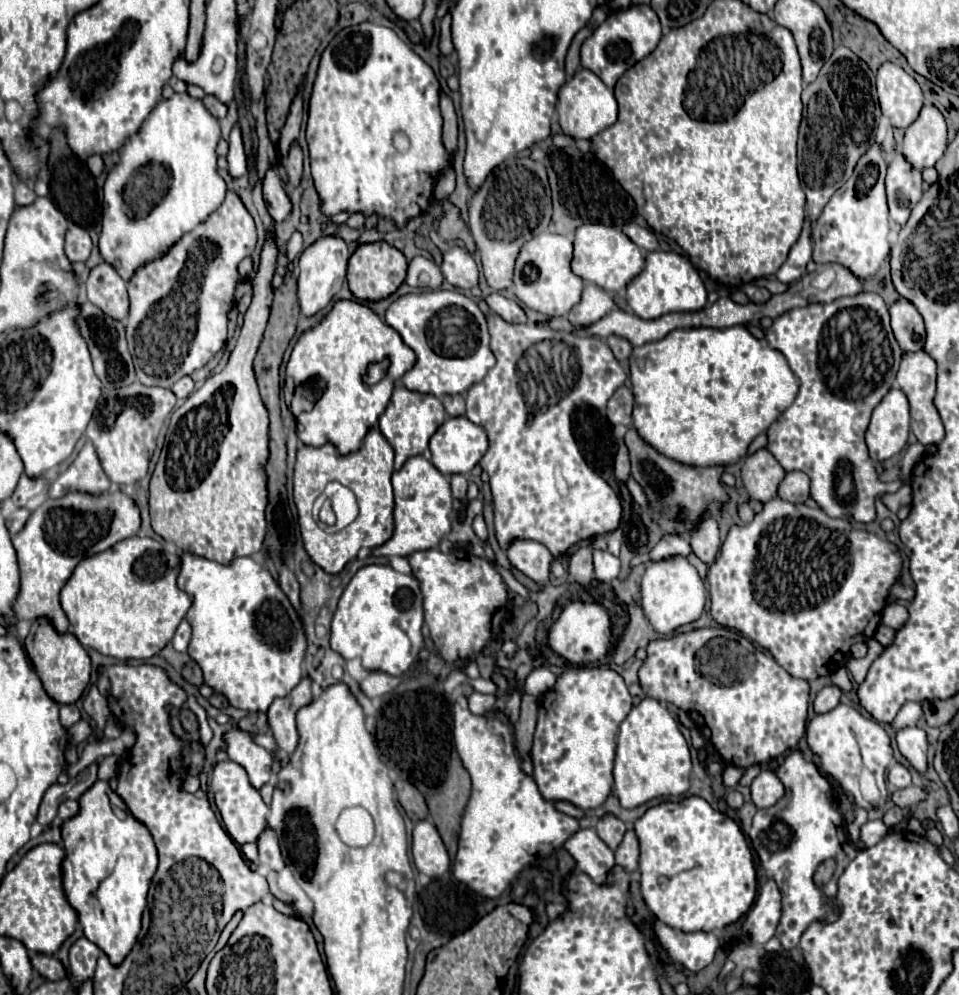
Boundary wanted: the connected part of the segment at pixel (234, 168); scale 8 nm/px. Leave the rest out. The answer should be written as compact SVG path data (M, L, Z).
M239 122L233 126L231 136L229 136L227 162L229 162L229 172L231 172L231 176L237 178L237 176L247 174L247 158L245 158L245 150L243 150L243 136L241 136Z

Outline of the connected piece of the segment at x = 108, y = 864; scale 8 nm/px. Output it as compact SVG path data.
M97 780L79 798L79 804L81 812L63 822L63 848L67 852L67 858L63 860L63 886L69 904L79 914L79 924L83 926L85 936L107 954L113 966L119 966L127 958L129 950L133 950L133 942L137 942L141 932L141 914L147 906L149 882L153 880L159 862L157 848L149 830L129 814L123 800L111 790L108 781Z

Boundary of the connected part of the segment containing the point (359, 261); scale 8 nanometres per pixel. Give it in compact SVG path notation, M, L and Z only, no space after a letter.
M385 242L363 244L349 258L347 284L349 284L349 290L353 292L353 296L357 300L377 302L377 300L389 298L405 282L405 276L407 276L407 258L397 248L393 248Z

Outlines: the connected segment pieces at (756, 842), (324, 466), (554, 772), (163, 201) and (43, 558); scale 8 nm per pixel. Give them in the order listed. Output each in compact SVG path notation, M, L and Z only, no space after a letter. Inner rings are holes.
M793 750L779 766L777 776L785 786L785 796L775 806L757 810L749 840L759 856L761 868L765 870L767 878L773 878L777 882L783 896L783 910L775 936L781 940L785 950L793 950L797 948L801 934L813 922L833 924L839 918L839 906L833 904L837 896L837 878L857 856L857 848L849 840L847 832L843 842L843 816L837 812L835 804L829 798L831 782L817 770L815 764L805 762L803 756ZM825 860L837 862L835 890L819 890L813 880L813 874Z
M375 428L369 430L359 450L341 456L333 444L325 444L319 448L313 446L301 446L297 452L297 464L295 464L295 478L293 478L293 498L299 512L299 528L303 536L305 550L309 558L321 566L329 574L339 574L353 558L357 558L357 552L361 548L377 548L385 544L393 532L393 448L389 442L385 442L385 436ZM329 482L343 482L349 490L353 490L357 504L359 504L359 516L353 524L349 524L341 532L325 532L311 516L311 508L315 498L323 492L323 488Z
M567 668L567 672L557 678L557 684L539 698L539 720L531 748L533 780L537 782L539 792L545 800L565 800L583 810L597 808L607 800L613 784L615 738L619 732L619 724L627 718L631 706L631 694L623 678L609 668Z
M187 92L161 100L139 132L121 146L119 162L109 170L103 192L103 230L99 254L125 282L141 266L163 258L189 230L213 214L227 192L217 172L219 120Z
M69 492L63 498L47 498L31 512L25 528L13 536L13 546L19 558L21 590L15 602L15 614L21 620L49 618L57 632L69 632L69 618L59 604L59 592L71 578L75 566L99 552L109 550L117 542L131 538L141 528L141 512L125 492Z

